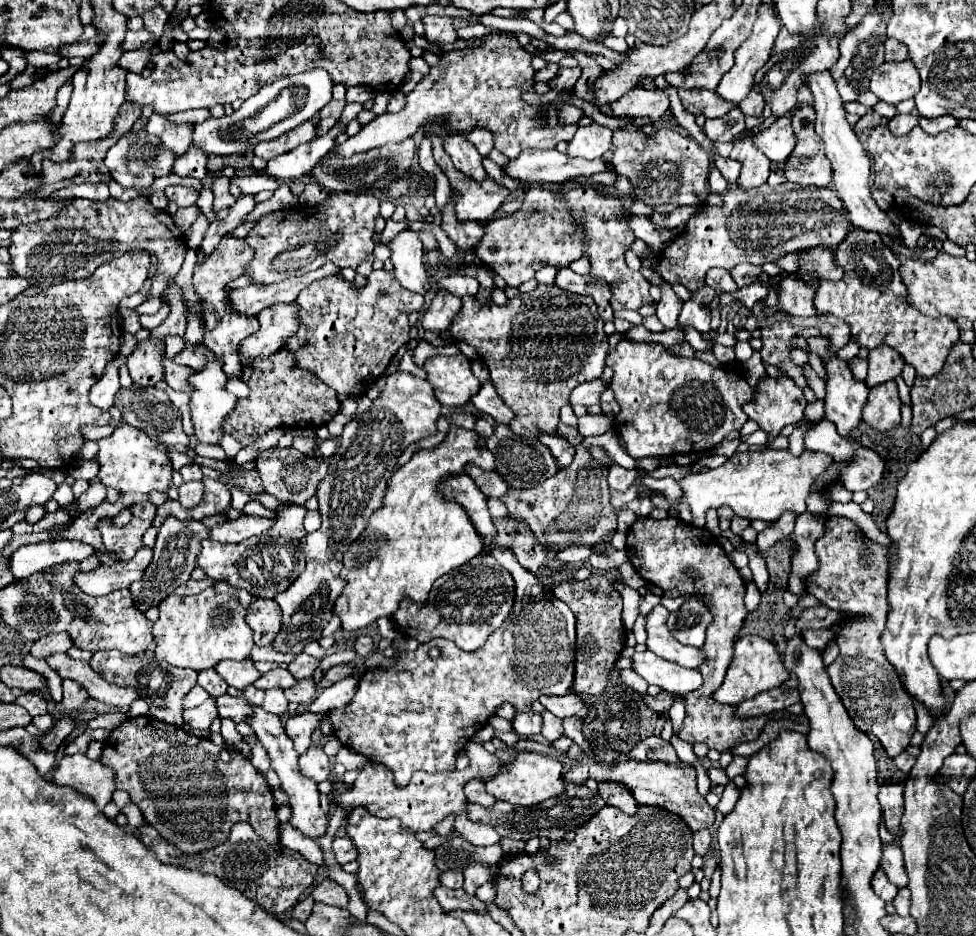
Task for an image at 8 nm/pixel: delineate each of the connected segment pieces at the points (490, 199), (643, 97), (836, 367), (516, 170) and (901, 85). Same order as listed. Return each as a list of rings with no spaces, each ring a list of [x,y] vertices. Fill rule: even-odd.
[[[429,134],[433,142],[433,156],[439,168],[445,172],[451,184],[451,192],[455,192],[455,216],[457,220],[475,220],[487,222],[493,218],[495,210],[503,204],[509,192],[497,186],[491,178],[485,182],[473,182],[465,174],[457,172],[443,150],[443,142],[437,134]]]
[[[637,86],[629,94],[625,94],[617,104],[611,104],[611,116],[615,118],[649,118],[653,124],[657,124],[663,114],[669,108],[669,98],[663,90],[649,90],[643,86]]]
[[[819,336],[819,338],[809,338],[809,340],[807,340],[809,350],[815,352],[815,354],[823,360],[825,370],[827,370],[827,374],[829,374],[829,380],[827,380],[827,396],[825,396],[825,418],[831,420],[831,422],[835,422],[839,436],[847,438],[849,442],[857,442],[853,430],[859,428],[861,412],[863,412],[867,394],[869,394],[869,388],[867,388],[863,382],[857,382],[857,380],[851,376],[851,372],[849,372],[845,360],[829,358],[829,354],[827,354],[827,344],[829,344],[829,340],[823,338],[823,336]]]
[[[533,150],[521,152],[521,156],[509,160],[501,166],[503,172],[523,184],[531,182],[565,182],[575,176],[591,176],[595,172],[607,170],[605,160],[583,160],[567,158],[559,150]]]
[[[903,60],[897,64],[883,62],[871,74],[871,92],[879,96],[879,100],[897,106],[903,100],[909,100],[917,94],[919,88],[919,74],[911,60]]]

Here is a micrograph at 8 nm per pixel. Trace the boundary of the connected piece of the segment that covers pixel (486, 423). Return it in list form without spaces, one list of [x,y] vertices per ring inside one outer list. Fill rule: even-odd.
[[[479,418],[475,424],[477,436],[481,436],[481,448],[487,446],[487,438],[493,434],[493,420],[491,418]]]

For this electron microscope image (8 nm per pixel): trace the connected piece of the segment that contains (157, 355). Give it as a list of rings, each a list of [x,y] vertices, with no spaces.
[[[155,338],[141,340],[135,352],[127,358],[127,368],[137,386],[155,386],[163,380],[163,344]]]

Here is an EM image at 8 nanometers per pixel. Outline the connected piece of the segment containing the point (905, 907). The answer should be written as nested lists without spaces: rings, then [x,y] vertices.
[[[899,888],[893,906],[899,916],[909,916],[909,888]]]

